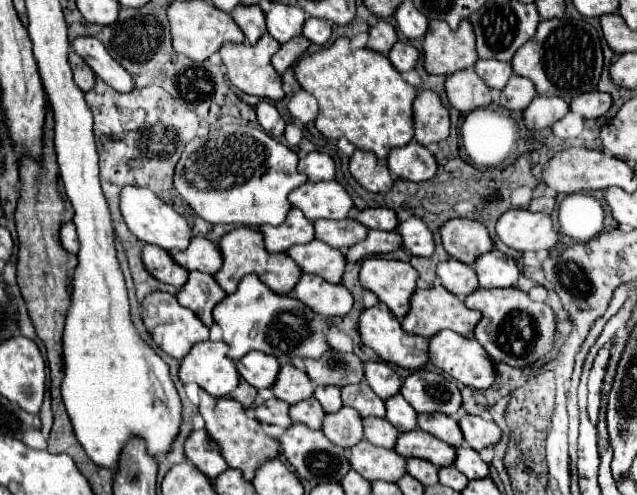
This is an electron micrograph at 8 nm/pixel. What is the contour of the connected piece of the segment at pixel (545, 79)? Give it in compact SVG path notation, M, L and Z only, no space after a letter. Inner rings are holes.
M559 18L559 20L541 20L535 32L535 38L521 46L511 60L513 72L529 78L535 84L537 94L555 94L571 102L583 92L597 90L597 82L603 70L603 52L599 34L587 20Z

